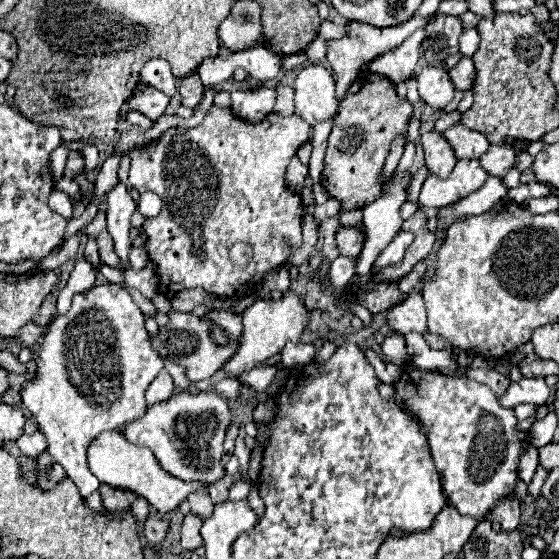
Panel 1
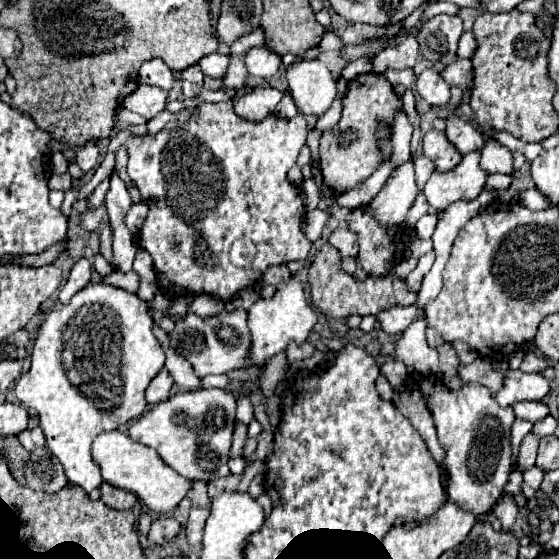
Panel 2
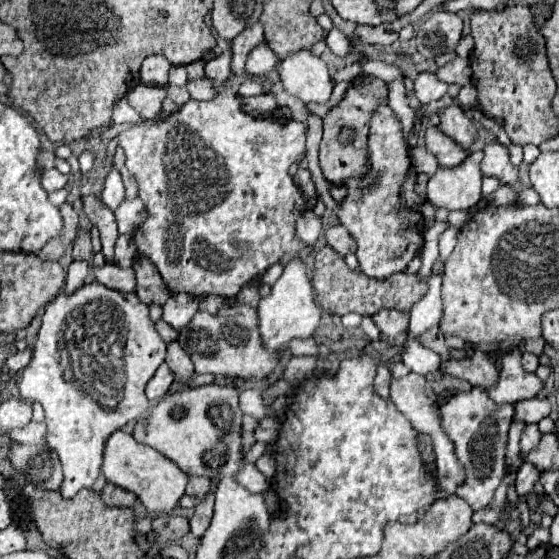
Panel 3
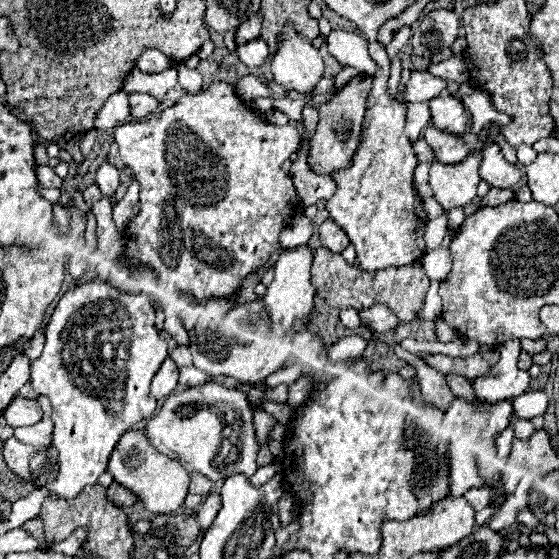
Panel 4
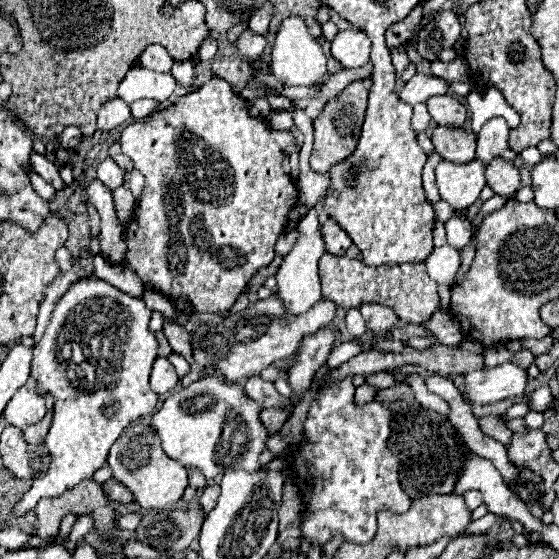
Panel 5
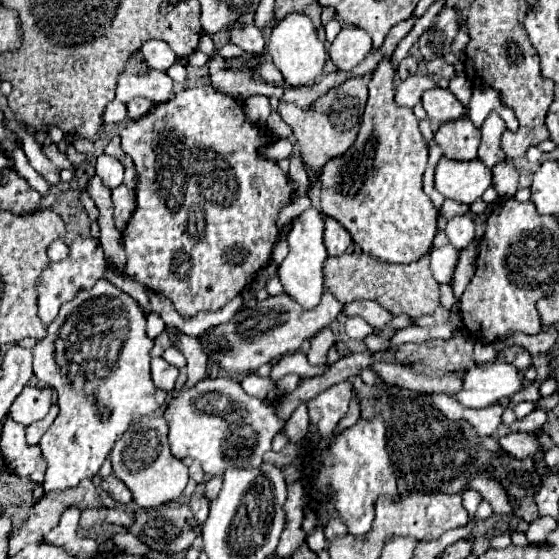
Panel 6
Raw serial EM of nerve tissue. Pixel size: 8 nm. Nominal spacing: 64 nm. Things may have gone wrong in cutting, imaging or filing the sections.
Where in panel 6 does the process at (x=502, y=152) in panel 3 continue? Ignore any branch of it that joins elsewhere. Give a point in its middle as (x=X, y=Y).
(x=505, y=175)

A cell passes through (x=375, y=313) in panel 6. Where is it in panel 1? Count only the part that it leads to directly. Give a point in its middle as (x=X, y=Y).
(x=411, y=317)

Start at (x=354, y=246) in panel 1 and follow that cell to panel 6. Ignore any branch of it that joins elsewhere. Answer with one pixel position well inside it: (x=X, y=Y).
(x=337, y=239)

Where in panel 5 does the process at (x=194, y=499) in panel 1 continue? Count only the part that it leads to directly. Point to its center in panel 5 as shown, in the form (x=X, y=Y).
(x=196, y=478)

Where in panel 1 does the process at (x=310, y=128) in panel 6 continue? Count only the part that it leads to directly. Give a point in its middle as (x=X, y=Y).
(x=372, y=115)

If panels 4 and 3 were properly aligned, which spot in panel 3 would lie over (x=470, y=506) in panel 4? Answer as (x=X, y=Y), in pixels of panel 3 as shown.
(x=466, y=504)

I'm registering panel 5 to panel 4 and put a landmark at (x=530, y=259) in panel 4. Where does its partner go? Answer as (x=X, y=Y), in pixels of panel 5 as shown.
(x=534, y=261)

